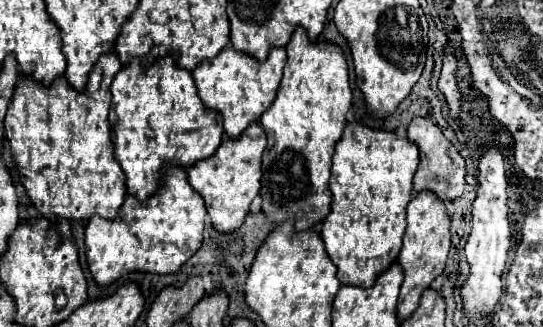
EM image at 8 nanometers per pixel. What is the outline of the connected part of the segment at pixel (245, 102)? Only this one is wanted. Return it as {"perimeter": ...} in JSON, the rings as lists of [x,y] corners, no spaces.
{"perimeter":[[[227,45],[213,61],[207,59],[197,65],[197,69],[193,69],[193,79],[199,89],[201,101],[223,115],[223,127],[229,137],[239,137],[245,127],[253,121],[259,121],[263,111],[273,103],[285,61],[285,47],[273,47],[265,61],[257,61],[257,57],[237,51],[233,45]]]}

